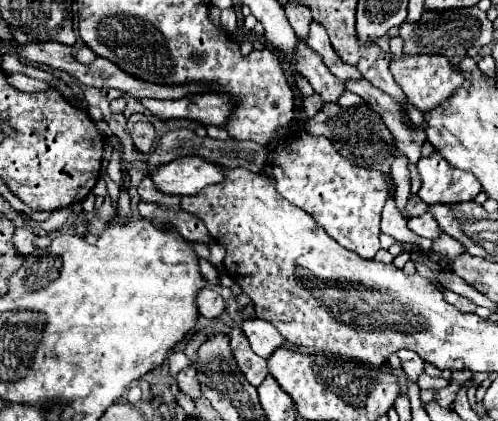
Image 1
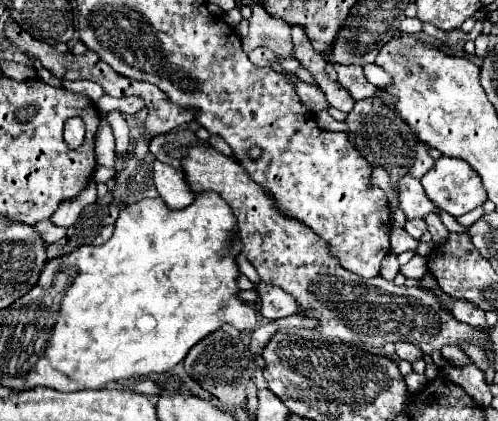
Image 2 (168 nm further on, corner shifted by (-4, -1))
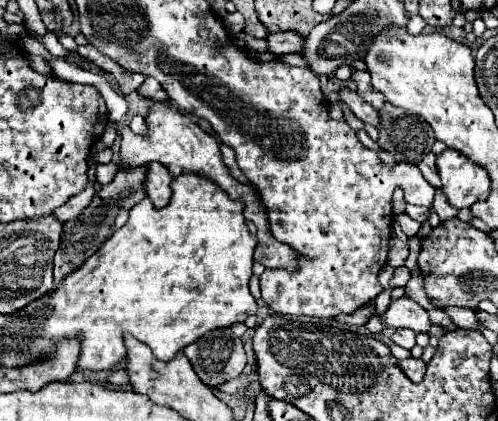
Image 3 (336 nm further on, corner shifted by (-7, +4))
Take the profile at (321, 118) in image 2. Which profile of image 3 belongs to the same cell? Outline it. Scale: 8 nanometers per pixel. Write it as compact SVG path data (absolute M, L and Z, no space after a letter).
M407 205L405 213L407 213L407 215L411 217L411 219L419 221L419 223L423 223L423 221L427 221L427 219L429 219L429 209L427 209L427 207L417 207L417 205Z

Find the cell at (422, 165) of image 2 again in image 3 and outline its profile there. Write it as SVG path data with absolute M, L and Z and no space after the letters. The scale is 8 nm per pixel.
M435 153L425 155L425 159L419 163L419 169L421 169L423 177L425 177L435 189L441 189L441 179L439 179L437 167L435 167Z

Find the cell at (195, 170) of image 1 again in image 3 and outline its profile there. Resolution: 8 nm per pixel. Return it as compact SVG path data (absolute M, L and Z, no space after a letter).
M149 163L143 189L155 209L161 209L169 203L169 199L171 199L169 183L171 183L171 177L169 177L167 169L163 169L159 163Z

